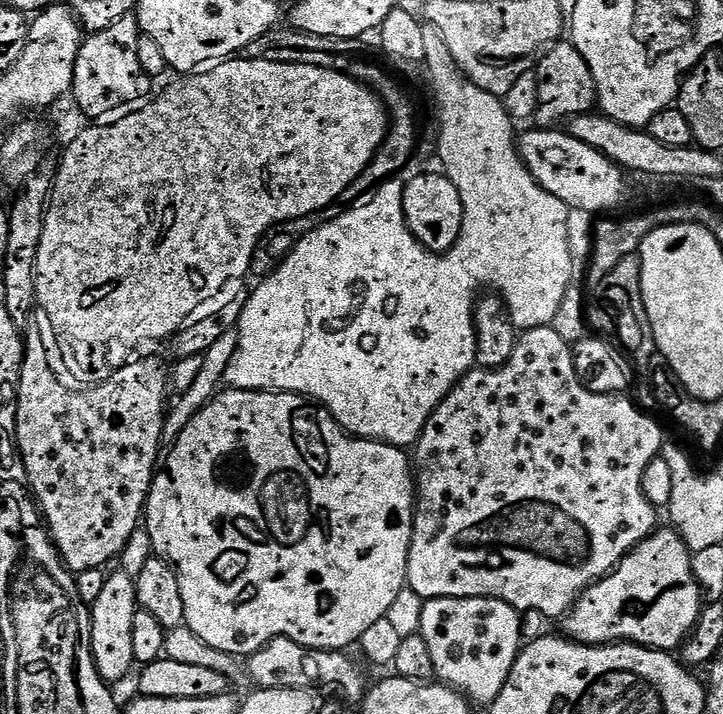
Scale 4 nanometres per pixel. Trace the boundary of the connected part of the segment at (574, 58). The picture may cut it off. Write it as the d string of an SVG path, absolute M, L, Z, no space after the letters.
M557 42L539 57L540 65L534 68L534 120L540 126L556 126L573 116L591 113L597 107L596 83L586 66L586 58L570 42Z

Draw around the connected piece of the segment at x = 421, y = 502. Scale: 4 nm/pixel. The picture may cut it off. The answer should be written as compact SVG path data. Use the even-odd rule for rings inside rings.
M550 326L521 331L514 346L514 354L510 354L510 362L506 362L506 366L502 366L501 368L476 368L473 371L467 372L460 382L452 387L448 397L436 407L434 414L426 422L419 440L414 445L414 451L416 451L416 456L414 452L414 487L417 498L412 518L412 541L410 542L410 554L408 555L407 587L411 588L415 594L420 595L423 601L437 600L443 596L492 596L495 600L506 602L521 614L537 612L540 616L557 616L557 618L567 616L570 609L576 605L576 599L589 586L597 584L602 577L608 575L631 548L637 548L647 536L651 536L658 528L658 524L656 524L658 512L657 509L653 508L642 490L642 474L646 474L646 466L650 466L650 462L661 455L666 443L666 437L664 437L664 432L660 429L658 421L651 420L646 413L639 412L630 401L624 399L628 398L625 398L623 395L607 396L606 394L594 394L590 390L586 390L586 386L582 386L582 382L574 370L572 348L562 338L558 338L558 334Z

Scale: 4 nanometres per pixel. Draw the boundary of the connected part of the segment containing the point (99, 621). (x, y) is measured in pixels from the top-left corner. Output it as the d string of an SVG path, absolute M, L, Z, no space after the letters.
M124 572L111 573L106 586L102 586L102 594L90 606L92 613L92 657L96 673L109 685L116 686L119 680L124 680L131 674L136 659L132 629L134 614L138 611L136 602L136 581L131 575Z

